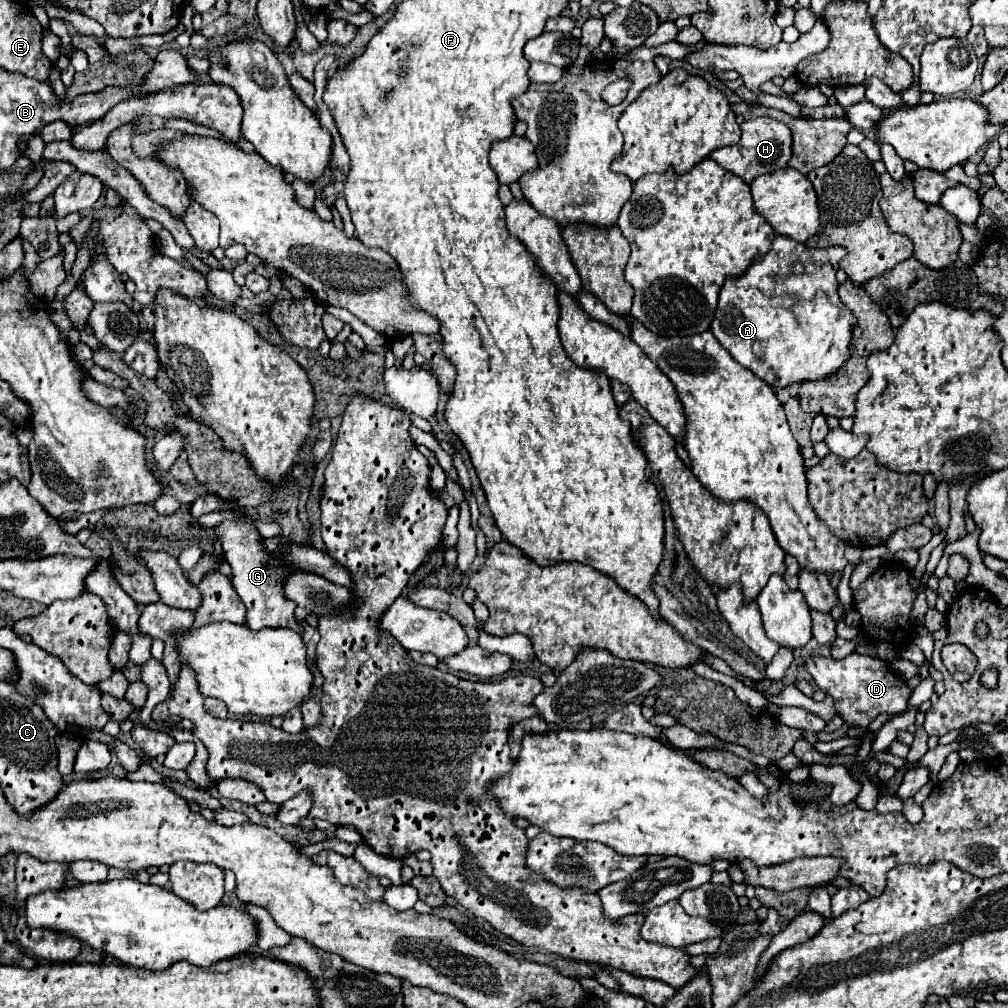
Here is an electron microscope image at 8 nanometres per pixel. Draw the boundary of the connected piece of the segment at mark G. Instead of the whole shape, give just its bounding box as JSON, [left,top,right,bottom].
[217,514,295,630]

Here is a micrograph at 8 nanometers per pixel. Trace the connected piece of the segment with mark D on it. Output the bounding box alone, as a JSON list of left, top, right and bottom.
[805,654,911,726]

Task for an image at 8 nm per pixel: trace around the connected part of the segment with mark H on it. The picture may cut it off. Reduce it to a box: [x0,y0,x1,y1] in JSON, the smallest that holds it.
[709,116,791,184]

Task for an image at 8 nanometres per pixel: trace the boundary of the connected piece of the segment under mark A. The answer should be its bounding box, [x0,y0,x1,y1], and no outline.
[709,236,857,388]

